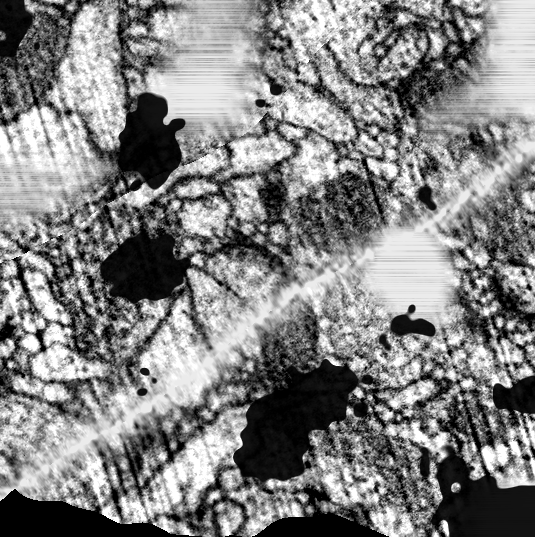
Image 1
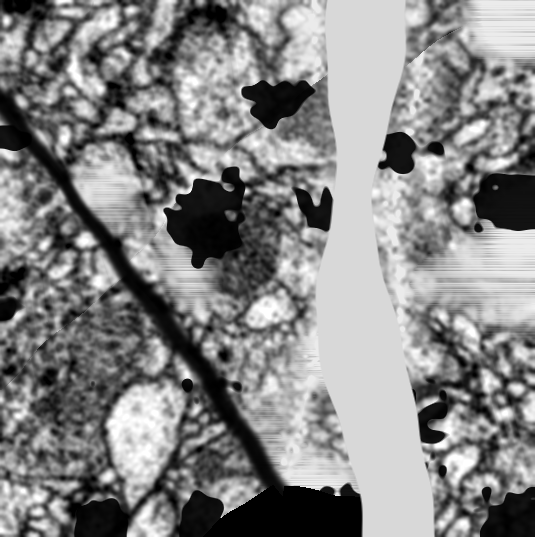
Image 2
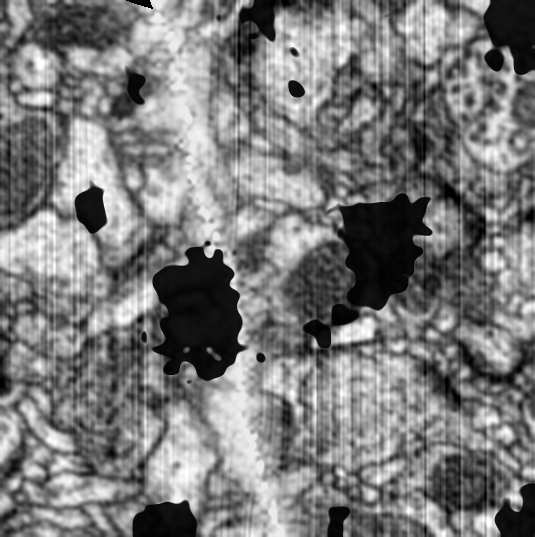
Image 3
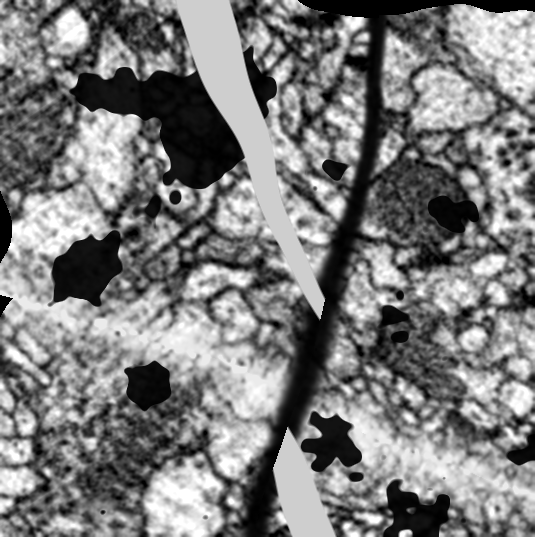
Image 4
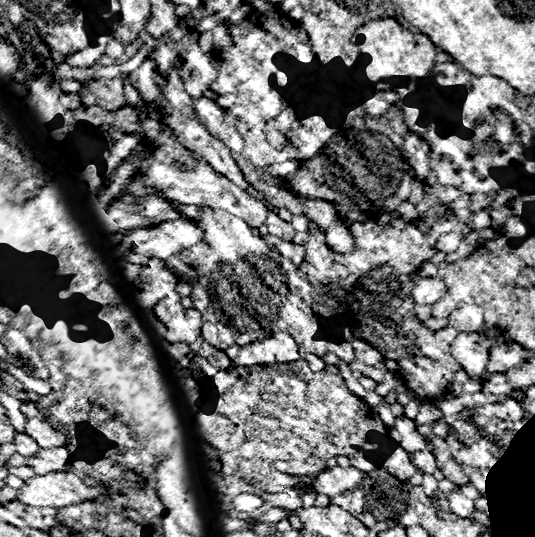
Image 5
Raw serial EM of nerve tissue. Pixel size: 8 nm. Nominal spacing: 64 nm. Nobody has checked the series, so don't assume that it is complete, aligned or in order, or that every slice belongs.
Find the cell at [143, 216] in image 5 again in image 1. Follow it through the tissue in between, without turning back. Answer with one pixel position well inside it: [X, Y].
[198, 140]

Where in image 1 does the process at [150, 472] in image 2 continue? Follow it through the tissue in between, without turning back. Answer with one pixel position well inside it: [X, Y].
[171, 366]

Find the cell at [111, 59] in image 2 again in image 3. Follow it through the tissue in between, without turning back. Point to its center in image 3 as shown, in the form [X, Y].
[232, 125]

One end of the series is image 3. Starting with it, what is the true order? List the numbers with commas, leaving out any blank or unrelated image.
3, 1, 5, 4, 2

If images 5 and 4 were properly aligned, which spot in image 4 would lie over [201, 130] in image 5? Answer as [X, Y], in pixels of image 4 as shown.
[306, 160]

